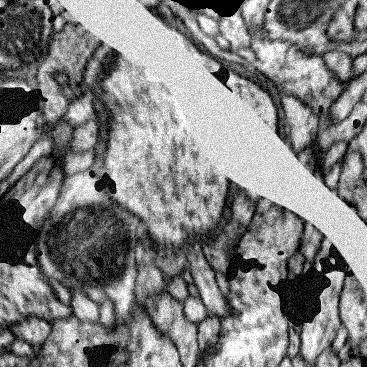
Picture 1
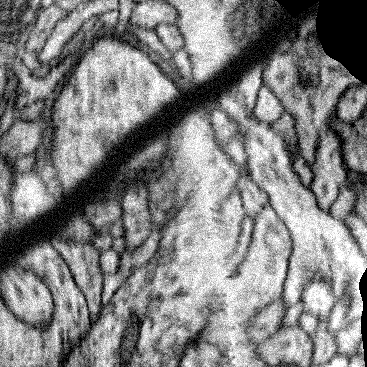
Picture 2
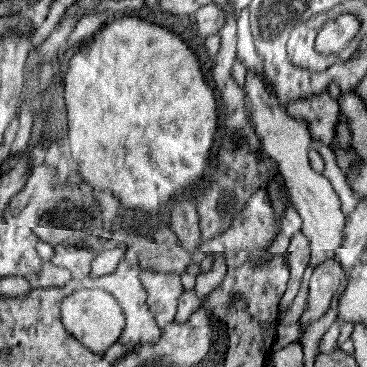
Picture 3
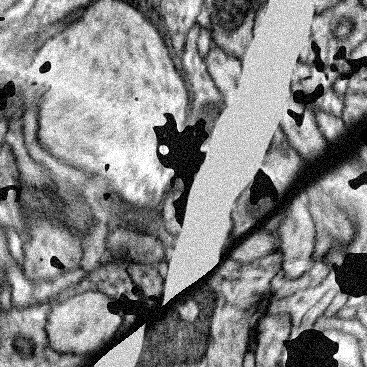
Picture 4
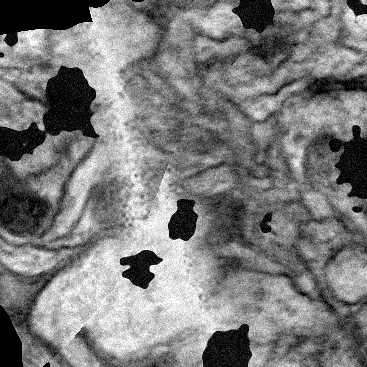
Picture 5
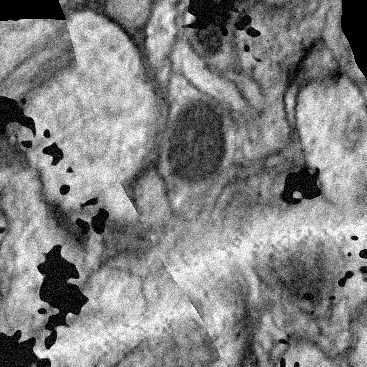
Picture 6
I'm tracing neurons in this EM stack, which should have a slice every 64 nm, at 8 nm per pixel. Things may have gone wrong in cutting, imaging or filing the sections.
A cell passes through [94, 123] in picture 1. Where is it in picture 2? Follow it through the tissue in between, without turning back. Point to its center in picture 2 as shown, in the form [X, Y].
[24, 138]

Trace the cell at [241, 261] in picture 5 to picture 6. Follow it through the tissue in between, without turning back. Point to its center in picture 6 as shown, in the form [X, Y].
[94, 242]

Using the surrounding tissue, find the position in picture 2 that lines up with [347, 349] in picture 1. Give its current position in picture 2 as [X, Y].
[289, 319]

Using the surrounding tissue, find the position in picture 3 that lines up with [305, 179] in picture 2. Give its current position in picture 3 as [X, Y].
[347, 221]

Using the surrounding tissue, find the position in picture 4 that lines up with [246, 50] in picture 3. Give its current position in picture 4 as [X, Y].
[211, 37]

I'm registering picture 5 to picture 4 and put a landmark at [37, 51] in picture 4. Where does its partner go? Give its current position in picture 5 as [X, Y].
[114, 354]

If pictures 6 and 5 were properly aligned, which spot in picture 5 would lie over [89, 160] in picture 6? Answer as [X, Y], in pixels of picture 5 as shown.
[152, 293]

